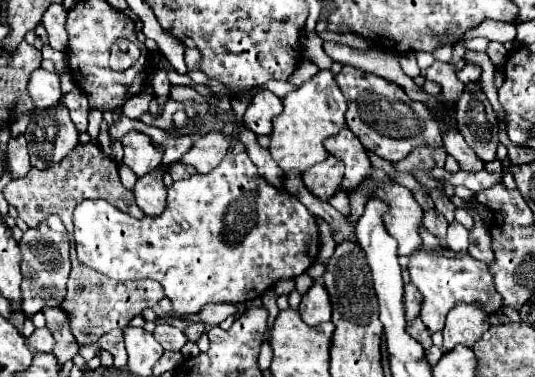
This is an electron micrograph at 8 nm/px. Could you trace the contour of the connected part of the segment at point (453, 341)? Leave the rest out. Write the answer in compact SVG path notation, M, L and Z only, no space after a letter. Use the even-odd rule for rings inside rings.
M459 305L447 315L441 351L449 353L457 345L471 347L489 329L489 315L477 305Z

